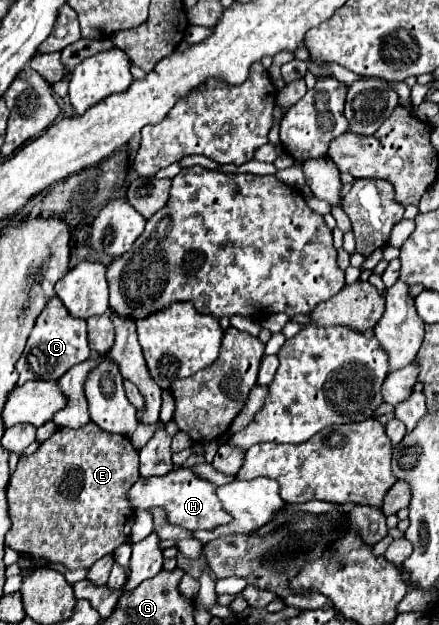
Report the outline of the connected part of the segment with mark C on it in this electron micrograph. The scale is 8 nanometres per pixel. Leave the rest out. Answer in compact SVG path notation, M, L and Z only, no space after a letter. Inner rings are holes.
M54 296L54 300L50 300L46 308L40 312L40 316L36 318L36 324L26 340L24 354L16 364L20 374L18 384L24 384L28 380L58 380L68 368L88 358L90 358L90 348L88 348L86 320L72 318L70 312L66 312L62 300Z

